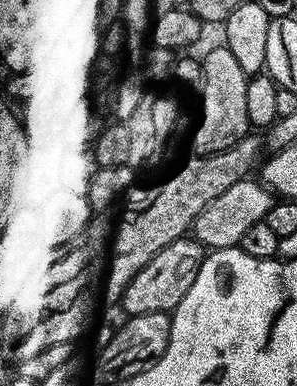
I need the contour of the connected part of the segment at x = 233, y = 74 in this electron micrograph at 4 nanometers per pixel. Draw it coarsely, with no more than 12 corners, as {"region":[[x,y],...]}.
{"region":[[203,57],[196,152],[222,153],[250,132],[239,59]]}

